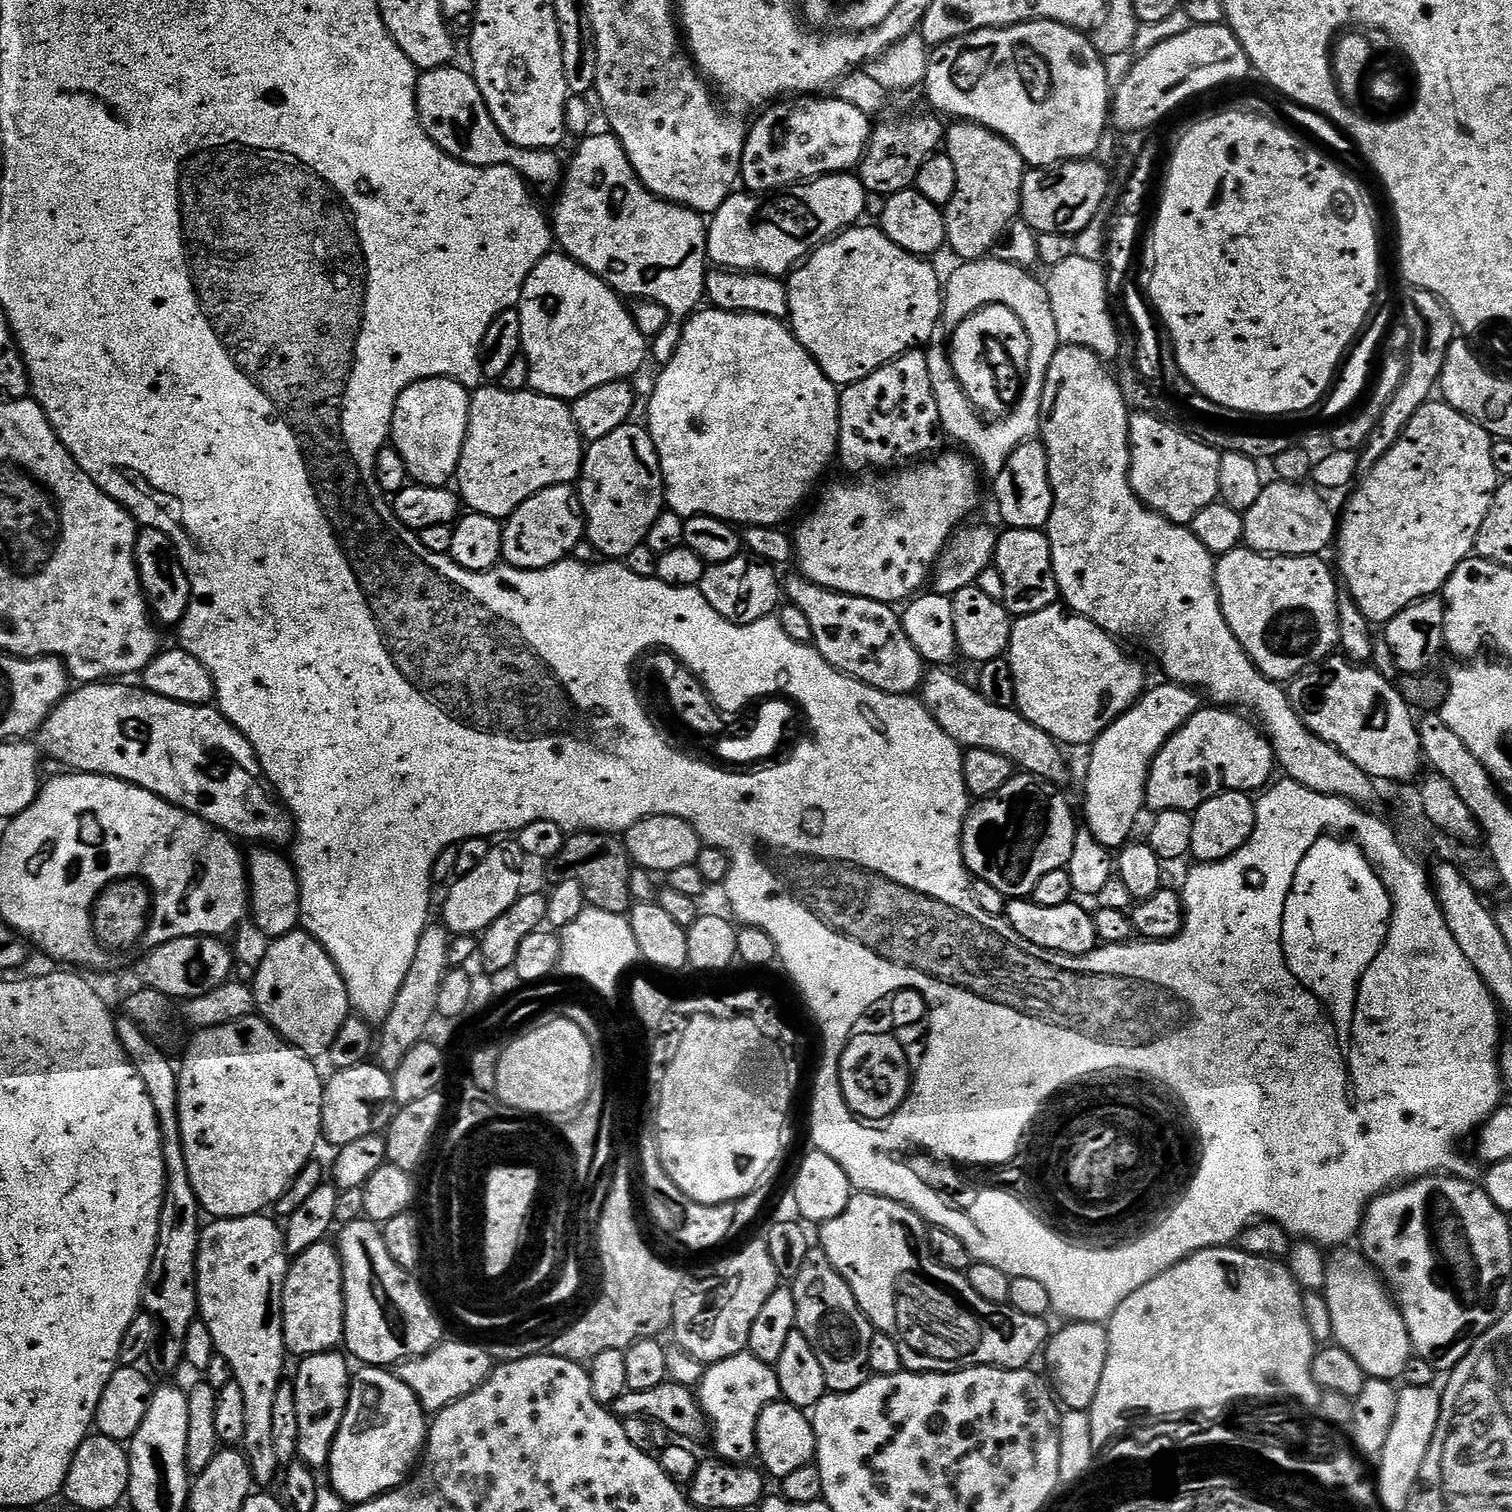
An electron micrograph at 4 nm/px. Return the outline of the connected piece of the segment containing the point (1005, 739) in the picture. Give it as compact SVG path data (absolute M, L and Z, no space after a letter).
M936 666L924 677L922 685L922 703L930 715L936 719L938 726L961 749L977 748L978 750L994 750L994 754L1002 754L1017 769L1029 776L1038 776L1051 784L1064 786L1068 780L1068 764L1064 761L1061 745L1046 730L1038 730L1021 712L1015 708L994 706L994 702L986 702L982 694L977 692L971 683L959 680L947 667Z

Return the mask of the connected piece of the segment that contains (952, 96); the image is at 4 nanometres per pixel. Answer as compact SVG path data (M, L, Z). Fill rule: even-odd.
M1031 20L1009 28L983 28L939 45L930 56L926 89L928 88L928 100L937 108L937 113L953 112L956 115L953 117L961 121L989 128L1013 144L1018 154L1022 154L1025 165L1033 168L1050 168L1053 164L1065 164L1067 160L1086 160L1094 157L1102 132L1110 124L1110 84L1108 88L1108 68L1104 64L1107 64L1105 57L1100 55L1095 43L1085 33L1053 20Z

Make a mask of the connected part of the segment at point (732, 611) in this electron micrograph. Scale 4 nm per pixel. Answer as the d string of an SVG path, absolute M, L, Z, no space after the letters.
M741 554L730 558L730 562L707 565L698 587L706 602L710 602L718 614L736 624L753 624L764 616L773 615L782 603L782 580L780 584L776 572L773 565L751 555Z

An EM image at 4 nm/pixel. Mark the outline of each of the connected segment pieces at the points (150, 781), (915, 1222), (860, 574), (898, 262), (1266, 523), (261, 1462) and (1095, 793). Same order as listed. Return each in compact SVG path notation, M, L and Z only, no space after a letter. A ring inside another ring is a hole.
M88 682L77 690L69 691L68 695L61 700L60 705L48 715L46 722L41 726L38 733L40 748L52 760L61 760L64 764L69 764L69 769L80 774L91 774L93 776L112 776L115 780L125 780L127 784L137 784L139 788L144 788L154 795L168 800L172 804L177 804L179 808L184 808L188 812L193 812L198 818L202 818L213 828L227 832L233 838L244 840L257 840L255 843L260 846L284 846L291 845L296 835L296 821L293 820L291 812L284 807L277 791L272 787L272 783L264 777L262 766L256 757L254 746L250 746L247 738L236 729L216 706L201 706L198 704L183 704L174 702L170 698L162 698L158 694L149 692L143 686L131 688L128 682Z
M856 1192L852 1201L846 1206L846 1210L838 1218L830 1218L830 1222L819 1225L820 1240L818 1246L826 1254L826 1258L830 1258L830 1262L834 1266L834 1270L838 1270L838 1274L842 1274L844 1281L850 1286L850 1290L854 1294L854 1298L858 1302L858 1306L868 1316L868 1321L875 1331L886 1334L894 1342L894 1346L898 1346L898 1354L902 1354L902 1362L904 1368L910 1372L958 1372L961 1368L1028 1368L1031 1360L1043 1353L1049 1339L1050 1328L1044 1325L1045 1321L1039 1316L1031 1316L1030 1314L1022 1314L1018 1310L1014 1310L1008 1304L995 1304L994 1302L986 1302L986 1298L981 1298L974 1286L970 1286L967 1275L964 1272L956 1272L954 1269L948 1269L939 1263L933 1256L931 1247L927 1239L920 1236L919 1228L925 1227L926 1221L921 1218L912 1208L907 1208L902 1202L894 1202L885 1196L878 1194L870 1194L869 1192Z
M960 450L955 451L941 451L935 458L913 463L911 466L899 469L895 474L885 475L888 476L885 480L872 480L869 484L836 484L833 488L826 489L824 497L820 500L820 505L801 522L800 529L794 532L794 564L795 567L800 567L799 575L805 580L814 582L819 588L829 588L832 592L870 598L874 602L882 602L893 606L903 605L909 598L915 597L923 589L920 587L923 584L925 587L929 583L936 567L936 559L940 557L940 551L948 545L948 540L952 537L952 533L969 519L967 516L975 510L976 503L980 500L981 469L970 455Z
M853 226L846 228L843 232L833 236L831 240L826 241L825 244L819 244L808 256L807 260L797 264L786 277L786 283L788 285L787 319L790 321L791 330L798 338L800 345L818 362L818 366L826 374L826 378L830 378L830 382L837 386L847 386L858 382L862 378L866 378L870 374L874 374L874 370L886 366L886 362L898 358L903 352L920 350L925 346L931 345L933 343L933 341L931 341L932 335L935 334L936 327L942 324L942 317L944 315L942 276L940 280L940 276L936 273L936 268L932 265L932 262L910 254L906 250L902 250L902 246L898 246L894 243L879 227L864 227L865 226Z
M1285 480L1265 483L1262 494L1258 494L1258 502L1250 506L1244 517L1244 544L1253 552L1263 552L1265 556L1320 556L1323 548L1333 543L1338 531L1338 520L1328 509L1321 493L1311 483L1291 484Z
M268 1214L243 1216L242 1218L234 1218L233 1220L213 1219L211 1221L212 1225L209 1228L207 1225L201 1231L200 1245L198 1246L198 1254L196 1255L196 1303L198 1305L198 1316L210 1330L210 1338L214 1338L214 1346L216 1347L217 1353L222 1358L226 1358L226 1362L230 1362L232 1379L242 1390L242 1403L246 1405L246 1434L244 1435L242 1451L244 1457L248 1459L253 1481L260 1486L268 1486L268 1483L275 1478L276 1471L278 1471L278 1476L282 1468L282 1465L278 1462L278 1454L274 1450L274 1430L272 1429L272 1425L274 1419L274 1398L277 1397L281 1383L285 1379L284 1356L286 1357L286 1349L284 1347L284 1327L282 1326L282 1294L284 1293L284 1283L288 1277L290 1257L288 1247L284 1241L283 1227L279 1223L276 1225L275 1222L277 1223Z
M1163 683L1157 688L1149 687L1132 708L1123 712L1090 746L1092 753L1088 756L1088 777L1084 780L1082 820L1102 846L1113 850L1123 848L1133 839L1136 819L1146 808L1144 791L1154 758L1168 737L1202 707L1197 689L1184 684Z

